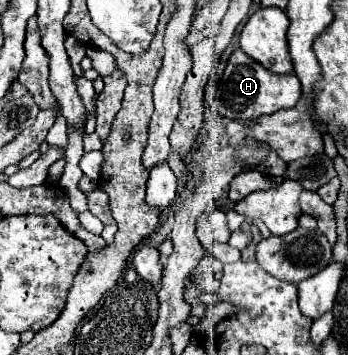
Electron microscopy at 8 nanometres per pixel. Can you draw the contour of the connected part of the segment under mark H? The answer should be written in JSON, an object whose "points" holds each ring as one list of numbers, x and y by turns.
{"points":[[236,49,228,59,228,65,224,69,224,77,218,87,218,95,214,95,212,105,226,119,254,121,262,115,272,115,280,109,294,107,298,103,300,95,302,95,300,81,294,73,274,75,274,73,266,71,262,65,258,65,254,59,250,59,242,49]]}

